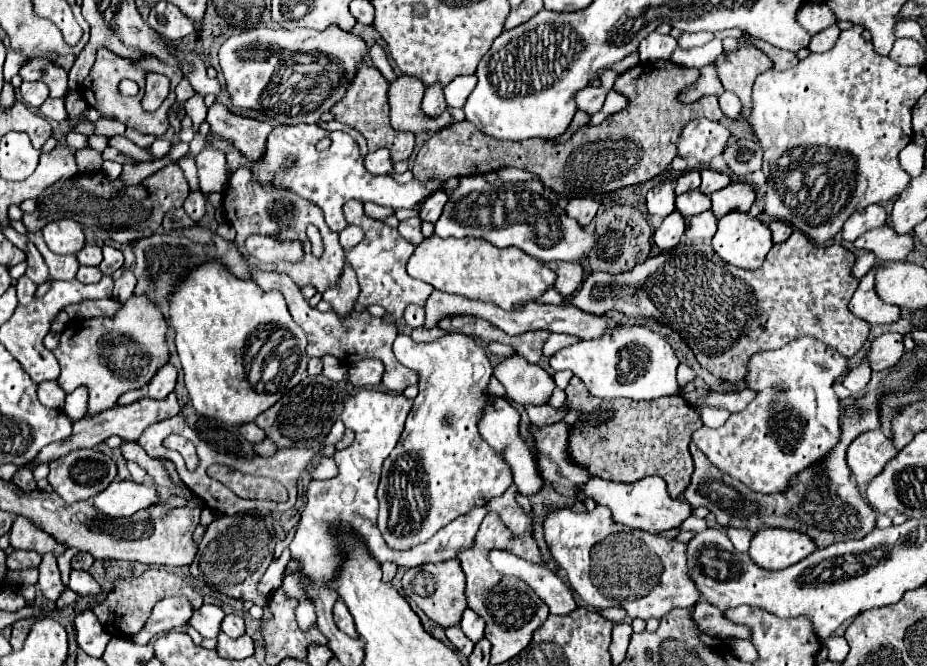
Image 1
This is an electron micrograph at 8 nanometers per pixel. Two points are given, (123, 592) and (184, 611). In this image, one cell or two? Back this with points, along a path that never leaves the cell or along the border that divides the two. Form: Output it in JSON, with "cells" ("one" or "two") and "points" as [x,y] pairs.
{"cells":"two","points":[[131,637],[142,630],[146,621],[150,618],[154,607],[164,599],[184,596],[190,601],[193,610]]}

